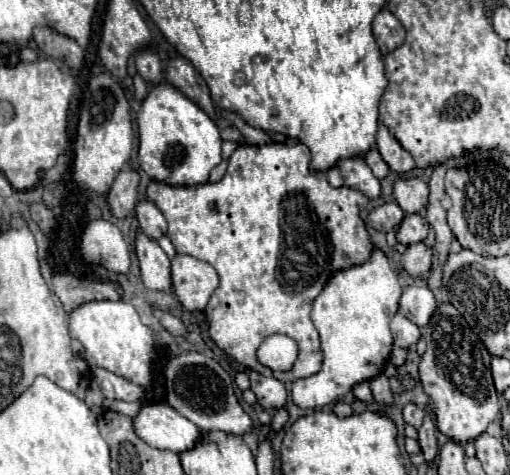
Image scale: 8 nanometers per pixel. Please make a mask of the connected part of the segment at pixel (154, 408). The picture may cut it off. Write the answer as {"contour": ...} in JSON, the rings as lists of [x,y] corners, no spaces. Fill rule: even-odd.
{"contour":[[[168,404],[144,406],[134,418],[134,428],[152,448],[170,450],[176,454],[192,450],[206,436],[204,428],[190,422]]]}

